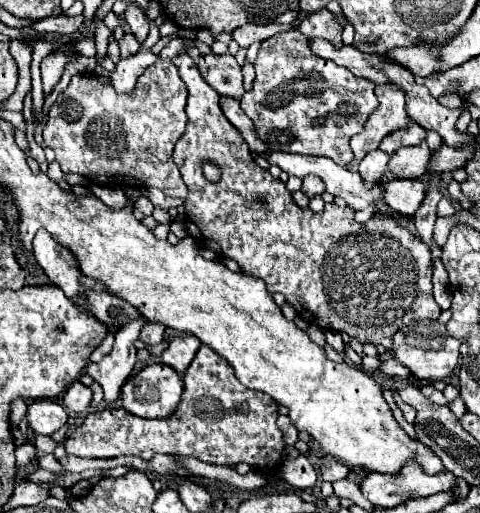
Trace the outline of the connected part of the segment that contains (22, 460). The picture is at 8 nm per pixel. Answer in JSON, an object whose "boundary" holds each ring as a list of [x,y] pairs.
{"boundary":[[[26,443],[22,447],[16,447],[16,463],[18,463],[18,467],[26,467],[32,461],[32,457],[34,457],[34,445]]]}

